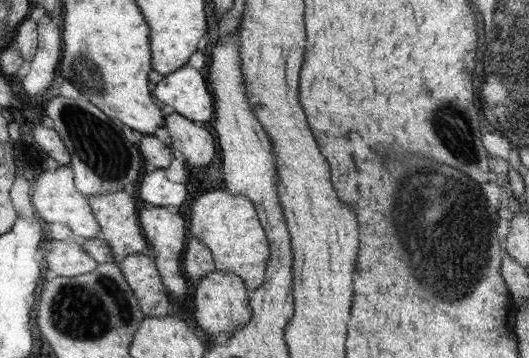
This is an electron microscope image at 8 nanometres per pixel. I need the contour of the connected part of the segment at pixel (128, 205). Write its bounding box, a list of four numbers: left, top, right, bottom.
[87,189,148,265]

